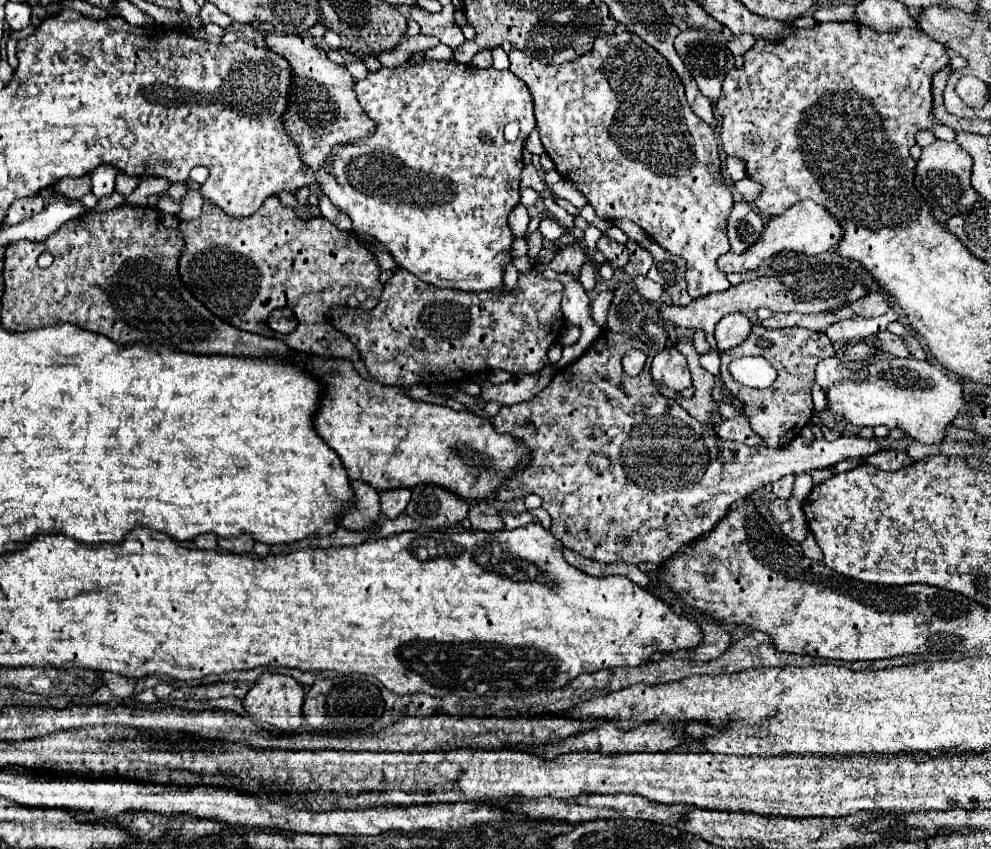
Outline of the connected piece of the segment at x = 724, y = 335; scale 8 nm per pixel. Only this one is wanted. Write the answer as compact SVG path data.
M745 313L725 315L715 327L717 349L725 351L725 349L731 349L731 347L737 347L739 343L745 341L749 331L751 331L751 321L745 317Z

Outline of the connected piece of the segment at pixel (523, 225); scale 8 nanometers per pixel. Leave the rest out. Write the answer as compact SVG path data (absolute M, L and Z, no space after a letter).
M517 205L511 215L509 215L509 229L515 239L521 239L527 235L527 225L529 225L529 213L523 205Z

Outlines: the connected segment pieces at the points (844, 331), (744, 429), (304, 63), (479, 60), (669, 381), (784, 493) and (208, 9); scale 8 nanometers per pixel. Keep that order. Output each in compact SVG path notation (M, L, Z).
M889 309L887 315L881 317L855 317L855 319L847 319L847 321L839 321L835 325L831 325L825 333L833 343L857 343L873 333L879 333L883 329L887 329L887 325L891 321L897 321L899 313L895 309Z
M741 415L737 419L727 419L725 423L717 425L717 433L719 433L719 437L723 437L723 441L739 441L739 443L745 443L749 447L763 445L763 441L749 427L749 421L745 415Z
M265 33L263 39L267 47L283 55L293 69L293 89L289 97L289 109L283 115L283 121L293 141L297 141L303 153L303 161L307 161L311 169L319 169L319 165L327 159L335 145L375 133L375 123L361 109L355 91L351 89L353 77L343 65L333 63L311 37L299 37L299 41L289 41L291 37Z
M483 49L483 51L479 51L475 57L473 57L473 63L471 65L475 65L475 67L479 67L479 69L489 69L491 67L491 51L489 49Z
M663 349L651 363L651 375L653 379L661 381L675 393L681 393L683 389L691 387L691 373L687 367L685 357L675 349Z
M785 475L785 477L781 477L779 481L775 481L775 483L773 483L773 493L775 493L777 497L787 499L787 497L791 495L793 481L795 481L795 475Z
M205 1L205 5L201 7L201 11L199 11L199 19L201 19L201 25L207 25L207 23L217 23L217 25L221 25L223 29L227 27L227 25L231 25L231 17L227 17L225 13L221 13L219 9L215 9L215 5L211 5L211 3L207 3Z

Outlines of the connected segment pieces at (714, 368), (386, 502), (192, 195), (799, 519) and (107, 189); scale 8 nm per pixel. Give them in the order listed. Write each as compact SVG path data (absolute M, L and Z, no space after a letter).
M709 351L709 353L705 353L705 355L701 355L701 367L703 369L707 369L709 373L713 373L713 375L719 375L719 351Z
M391 489L391 493L381 493L381 513L387 519L395 519L405 511L409 499L411 499L409 489L401 489L401 491Z
M189 191L183 199L181 199L181 211L179 211L179 217L183 221L191 221L191 219L197 219L201 215L201 197L199 197L199 191Z
M789 499L787 505L789 505L789 511L791 511L793 519L787 521L787 523L783 523L783 525L781 525L781 531L783 531L789 539L801 543L801 541L807 537L807 523L805 523L805 515L803 515L801 503L795 501L795 499Z
M99 165L93 173L91 173L91 179L93 179L93 195L97 195L99 199L101 197L109 197L115 189L115 175L117 175L117 169L111 167L111 165Z

